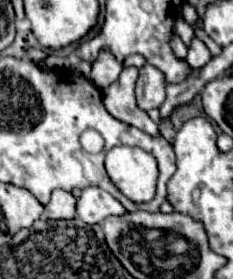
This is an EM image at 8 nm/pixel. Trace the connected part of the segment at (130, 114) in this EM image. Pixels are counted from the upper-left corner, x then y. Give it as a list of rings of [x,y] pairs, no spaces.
[[[125,67],[119,79],[107,89],[103,89],[103,103],[115,119],[129,123],[149,135],[159,135],[157,123],[153,123],[149,115],[137,105],[135,81],[137,81],[137,69]]]

